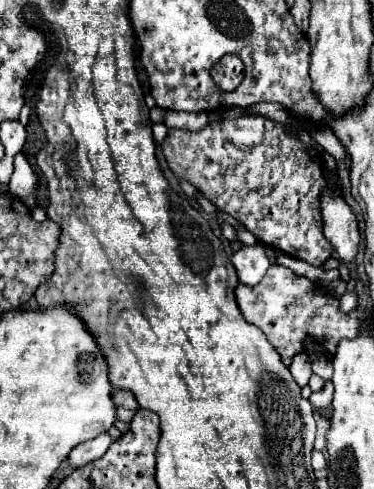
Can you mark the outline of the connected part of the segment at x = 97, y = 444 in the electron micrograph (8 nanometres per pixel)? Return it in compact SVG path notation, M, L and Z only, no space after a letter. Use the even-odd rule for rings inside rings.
M103 432L97 438L93 438L91 442L83 442L83 446L75 446L75 450L71 450L67 462L71 468L83 468L89 462L101 458L107 452L109 444L111 444L111 436L107 432Z

